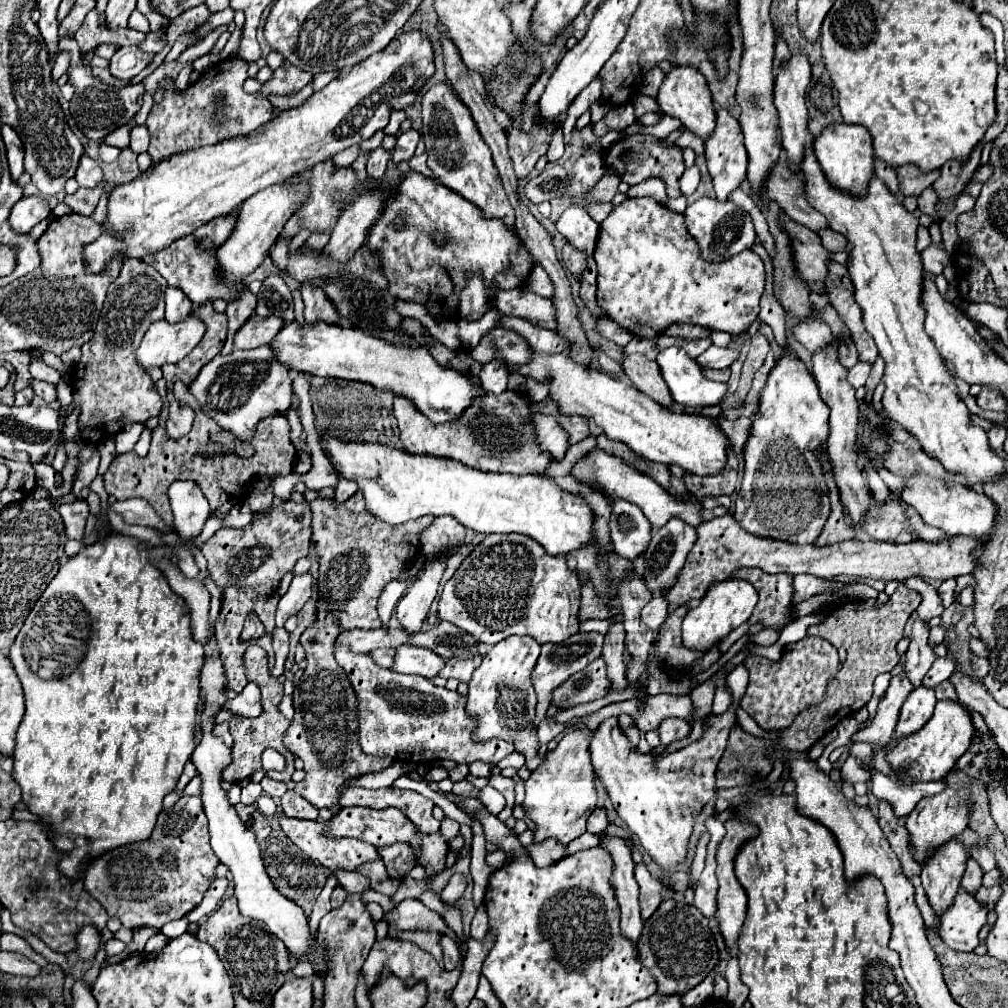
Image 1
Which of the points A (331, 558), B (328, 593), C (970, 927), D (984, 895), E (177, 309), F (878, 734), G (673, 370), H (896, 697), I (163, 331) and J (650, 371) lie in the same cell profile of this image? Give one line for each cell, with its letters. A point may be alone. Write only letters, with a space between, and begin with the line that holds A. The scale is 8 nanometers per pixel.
A B
C
D
E
F H
G
I
J

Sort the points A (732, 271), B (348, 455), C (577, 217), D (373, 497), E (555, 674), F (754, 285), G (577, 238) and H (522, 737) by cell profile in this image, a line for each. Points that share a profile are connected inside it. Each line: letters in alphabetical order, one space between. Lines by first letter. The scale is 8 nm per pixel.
A F
B D
C G
E
H

